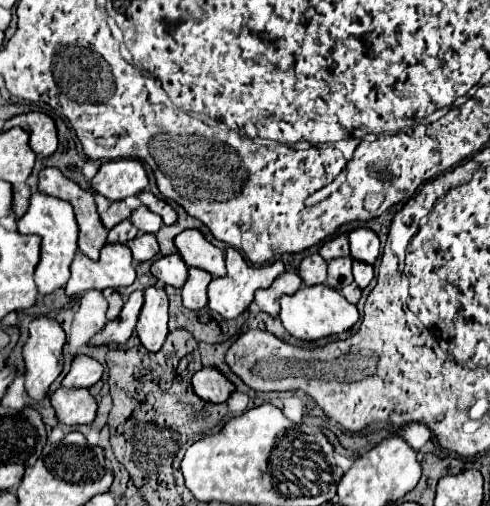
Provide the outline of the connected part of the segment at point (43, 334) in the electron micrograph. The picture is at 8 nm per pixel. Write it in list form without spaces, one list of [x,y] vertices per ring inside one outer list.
[[[37,317],[29,325],[29,341],[23,347],[25,389],[29,397],[43,399],[49,385],[63,371],[65,331],[51,317]]]

